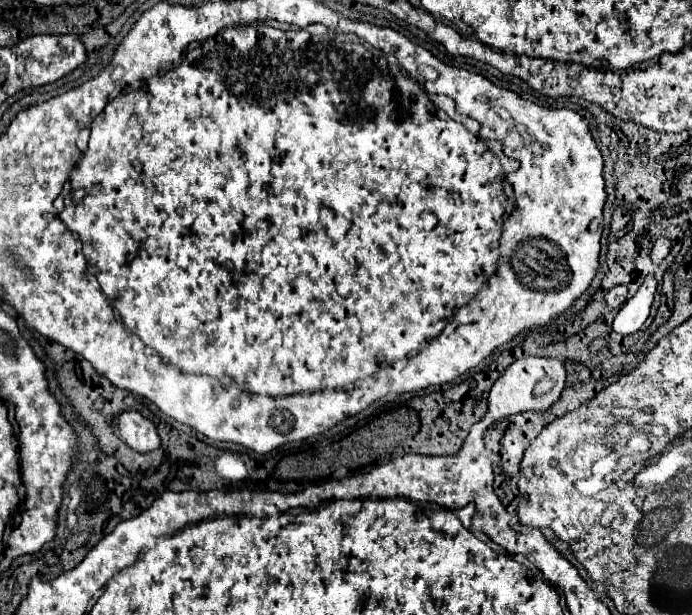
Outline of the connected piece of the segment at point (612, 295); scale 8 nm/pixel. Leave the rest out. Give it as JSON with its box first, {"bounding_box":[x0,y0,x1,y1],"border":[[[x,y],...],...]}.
{"bounding_box":[605,286,627,308],"border":[[[615,286],[607,292],[605,296],[605,302],[609,308],[619,308],[627,302],[627,286]]]}

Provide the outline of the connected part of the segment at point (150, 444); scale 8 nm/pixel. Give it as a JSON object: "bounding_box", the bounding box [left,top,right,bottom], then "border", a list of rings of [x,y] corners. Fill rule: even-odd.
{"bounding_box":[117,410,161,452],"border":[[[137,410],[121,412],[117,418],[117,426],[123,442],[135,452],[151,452],[161,444],[155,424],[149,418],[141,416]]]}

